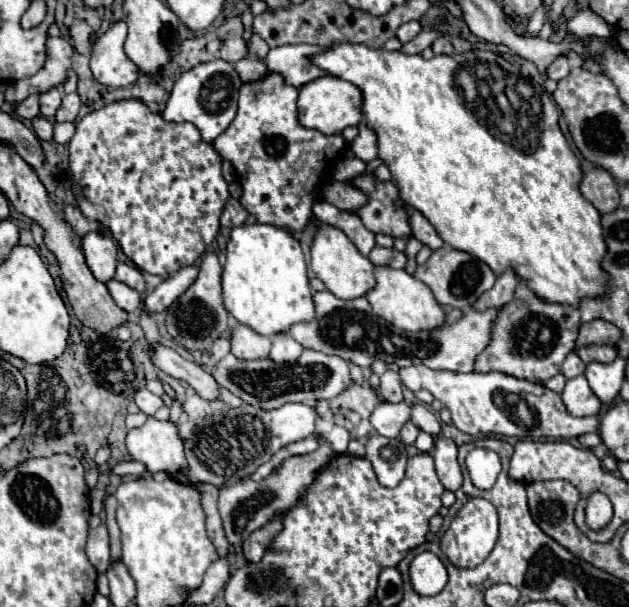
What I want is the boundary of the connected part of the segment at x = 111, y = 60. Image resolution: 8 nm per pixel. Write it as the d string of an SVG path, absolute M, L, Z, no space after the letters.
M116 22L94 44L90 70L94 78L104 86L112 86L112 88L130 86L140 76L138 66L134 66L134 62L126 58L124 40L126 40L126 24Z

